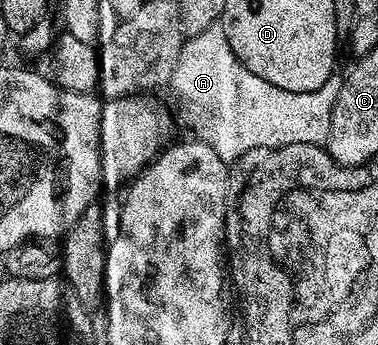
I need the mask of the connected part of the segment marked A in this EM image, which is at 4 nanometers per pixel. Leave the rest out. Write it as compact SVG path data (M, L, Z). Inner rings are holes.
M219 22L210 25L210 29L206 29L203 35L188 35L185 38L182 53L178 53L178 65L174 65L170 90L180 102L180 119L196 134L193 136L199 142L210 145L210 149L214 149L214 153L218 153L224 163L231 165L238 157L242 157L242 153L250 153L250 149L299 143L327 144L331 114L341 82L341 76L333 73L326 85L318 85L318 89L310 93L290 93L286 89L278 89L278 85L262 81L262 77L250 73L250 69L238 61L234 49L230 49L230 41L226 41L226 29Z

